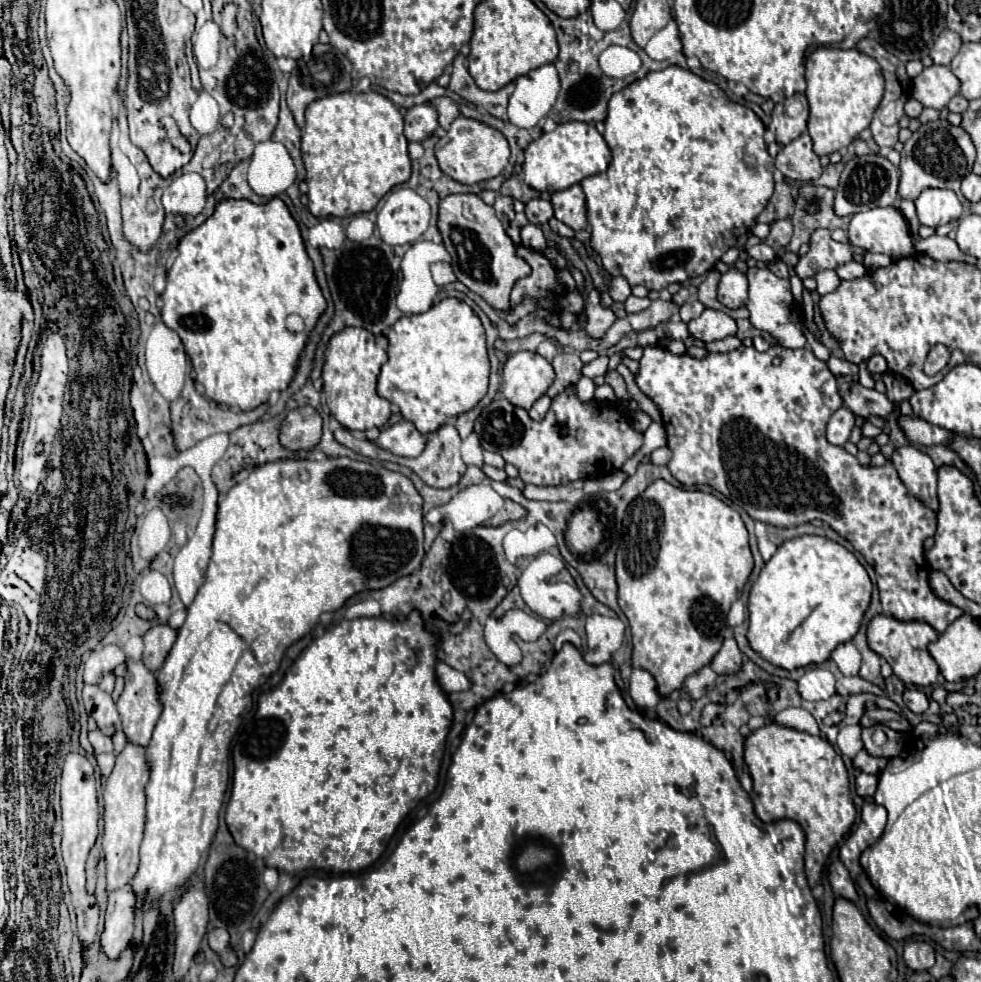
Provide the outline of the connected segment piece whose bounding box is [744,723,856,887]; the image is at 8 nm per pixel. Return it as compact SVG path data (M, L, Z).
M778 723L766 725L758 731L752 731L746 737L746 751L744 751L744 761L750 769L752 781L754 781L754 809L756 815L764 823L776 823L780 819L792 819L796 821L804 833L806 833L806 877L810 881L810 887L816 887L820 881L820 873L832 853L832 849L838 845L838 841L848 833L856 819L856 807L852 803L850 795L850 781L848 781L848 771L844 767L842 757L834 751L834 747L820 739L818 735L810 735L804 731L788 729Z

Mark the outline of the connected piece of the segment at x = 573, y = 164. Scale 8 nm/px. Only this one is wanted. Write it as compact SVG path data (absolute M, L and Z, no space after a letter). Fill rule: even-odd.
M566 121L560 123L552 133L542 133L536 141L528 145L528 149L524 151L524 165L522 165L524 183L540 193L562 191L580 183L590 175L606 171L610 159L612 159L610 149L594 125L582 121Z

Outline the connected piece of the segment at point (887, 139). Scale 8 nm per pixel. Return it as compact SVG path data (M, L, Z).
M874 117L872 125L870 125L870 131L872 131L872 137L874 141L880 145L880 147L894 147L896 141L898 141L898 125L894 127L886 127L878 117Z

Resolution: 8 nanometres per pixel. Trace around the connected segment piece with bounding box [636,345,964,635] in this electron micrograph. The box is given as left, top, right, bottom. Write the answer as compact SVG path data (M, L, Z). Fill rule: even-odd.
M654 345L644 349L636 383L662 413L668 447L672 451L668 469L682 485L710 485L734 505L740 505L754 521L778 529L796 527L814 519L828 523L874 567L880 577L878 589L882 609L888 617L898 621L922 621L942 635L952 621L964 615L960 607L936 597L928 583L932 569L924 557L924 539L936 533L934 511L906 495L906 487L900 483L890 461L882 467L860 465L856 457L842 447L826 441L826 423L830 415L844 405L844 399L838 393L838 379L810 349L784 349L772 345L766 353L758 353L754 347L740 345L730 353L710 353L706 359L694 359L686 353L674 355ZM774 355L782 357L780 365L772 363Z

